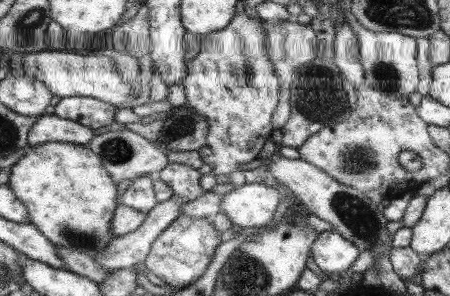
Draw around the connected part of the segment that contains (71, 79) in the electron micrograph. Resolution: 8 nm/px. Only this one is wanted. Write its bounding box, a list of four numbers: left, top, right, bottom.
[23,49,134,108]

